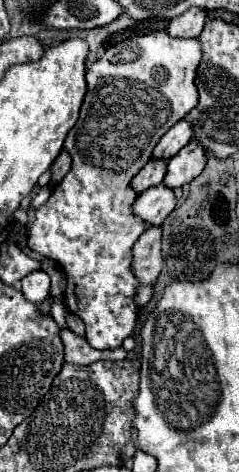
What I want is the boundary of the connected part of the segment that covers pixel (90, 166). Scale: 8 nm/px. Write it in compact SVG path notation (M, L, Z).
M165 31L137 35L109 47L105 55L87 69L87 95L81 115L63 143L63 149L73 159L71 171L53 189L47 203L37 209L35 221L29 229L29 249L63 267L67 275L67 289L63 293L65 305L73 315L83 319L87 341L95 349L121 347L123 339L129 337L137 325L139 305L135 303L135 295L139 281L131 267L131 249L147 225L131 211L137 197L131 179L151 159L157 141L197 105L197 87L193 81L199 61L199 39L173 39Z

